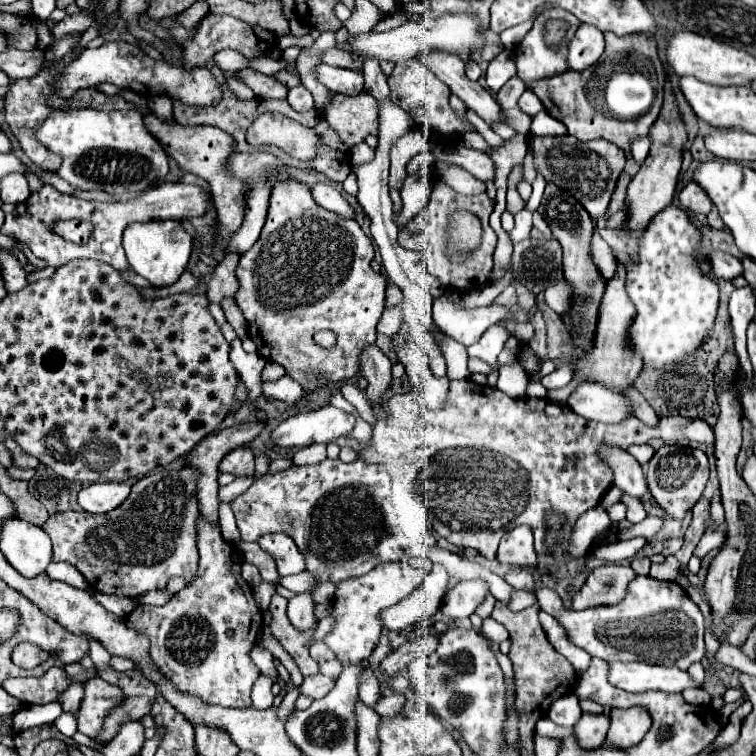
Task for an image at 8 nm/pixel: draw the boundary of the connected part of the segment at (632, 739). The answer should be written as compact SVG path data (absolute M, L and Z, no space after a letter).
M645 707L611 709L611 727L605 743L615 747L633 747L647 735L651 725L653 719Z

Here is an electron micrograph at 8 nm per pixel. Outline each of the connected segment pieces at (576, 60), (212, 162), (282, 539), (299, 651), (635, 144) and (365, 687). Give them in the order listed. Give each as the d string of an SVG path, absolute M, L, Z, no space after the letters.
M581 25L573 39L569 41L567 65L574 71L583 71L589 68L603 53L603 33L593 25Z
M153 113L145 115L143 123L147 125L147 131L163 143L167 155L171 155L183 171L195 173L211 183L211 193L215 197L215 209L217 209L219 219L221 219L221 235L229 237L229 233L233 233L243 221L243 197L241 195L245 189L243 183L233 179L225 169L227 157L233 153L233 139L225 131L221 131L219 127L177 125L177 121L163 121Z
M285 533L261 535L261 539L257 539L257 543L263 551L267 551L275 559L279 575L293 575L293 573L301 573L305 569L303 555L297 551L297 545L293 543L293 539L289 535L285 535Z
M275 595L271 599L271 605L269 605L269 611L271 611L271 633L281 641L281 645L285 647L285 651L297 661L299 669L303 675L311 675L311 673L317 673L319 671L319 665L315 659L311 659L309 655L309 641L317 629L317 619L315 619L315 625L313 629L301 633L297 631L289 619L287 619L287 599L281 597L281 595Z
M637 137L631 141L631 155L635 161L645 161L645 157L649 155L649 147L651 147L651 137Z
M365 669L363 671L363 681L361 681L361 693L359 693L361 701L373 709L377 705L377 701L381 699L381 691L379 691L379 683L377 683L377 677L373 675L371 669Z

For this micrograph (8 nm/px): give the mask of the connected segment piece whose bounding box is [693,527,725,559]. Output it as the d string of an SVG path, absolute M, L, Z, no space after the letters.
M721 527L719 531L705 531L705 535L701 537L701 541L699 541L699 545L695 547L693 555L699 557L699 559L703 559L711 549L719 549L719 547L723 545L723 541L725 541L725 531L723 531L723 527Z

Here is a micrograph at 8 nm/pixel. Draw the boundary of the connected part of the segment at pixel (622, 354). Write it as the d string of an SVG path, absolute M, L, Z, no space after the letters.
M617 263L615 275L607 281L607 289L601 301L601 315L599 315L599 325L597 325L597 339L595 339L595 349L587 355L585 361L581 361L577 367L577 373L573 375L573 381L561 389L554 389L547 392L547 398L560 405L565 405L569 395L576 389L577 383L583 381L597 381L603 383L619 393L623 393L625 387L633 385L633 379L641 371L641 355L633 351L633 345L629 343L629 327L633 325L633 315L635 307L629 295L625 295L625 279L627 279L627 269L623 263Z

